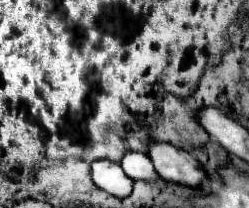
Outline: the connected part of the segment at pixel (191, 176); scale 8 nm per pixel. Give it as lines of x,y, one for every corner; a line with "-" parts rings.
151,143
147,155
151,157
159,177
165,181
197,189
207,179
205,169
189,151
177,149
169,143

